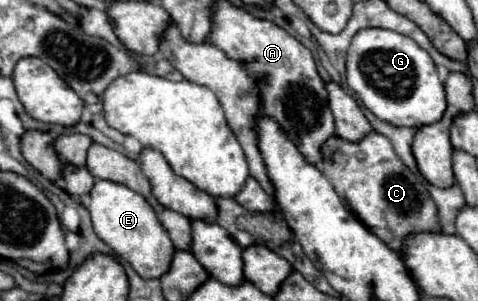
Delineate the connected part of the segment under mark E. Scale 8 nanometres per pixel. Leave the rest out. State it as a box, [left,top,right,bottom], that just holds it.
[88,179,174,279]

